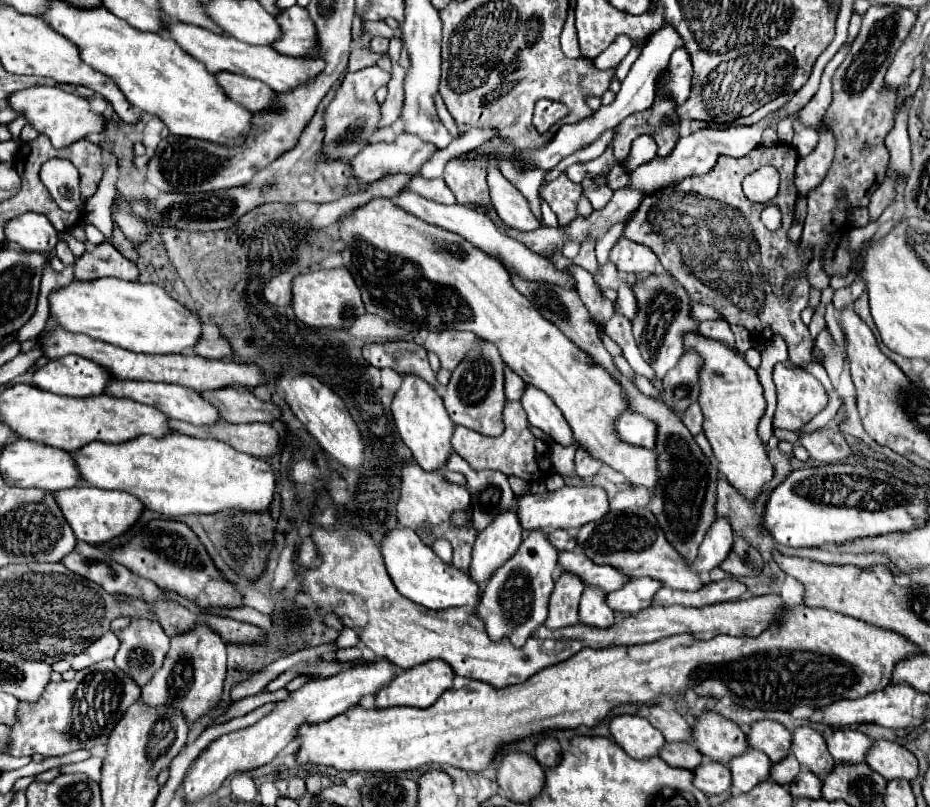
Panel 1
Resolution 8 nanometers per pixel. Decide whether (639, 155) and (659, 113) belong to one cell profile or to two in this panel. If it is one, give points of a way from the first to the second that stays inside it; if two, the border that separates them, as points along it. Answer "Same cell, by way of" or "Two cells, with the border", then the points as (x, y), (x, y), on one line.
Two cells, with the border (628, 158), (633, 141), (637, 137), (639, 137), (639, 135), (644, 134), (652, 135), (655, 138), (657, 148), (656, 152), (658, 154)

